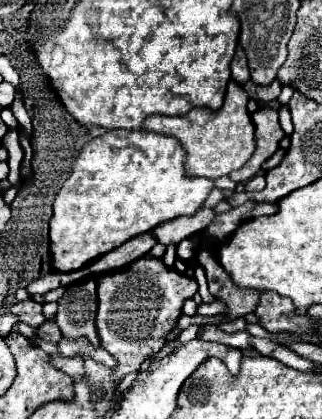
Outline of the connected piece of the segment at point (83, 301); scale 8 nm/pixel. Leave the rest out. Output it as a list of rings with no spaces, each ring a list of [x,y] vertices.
[[[80,280],[66,288],[64,296],[58,300],[56,324],[62,330],[64,338],[80,338],[88,336],[92,344],[98,344],[96,336],[96,282]]]

